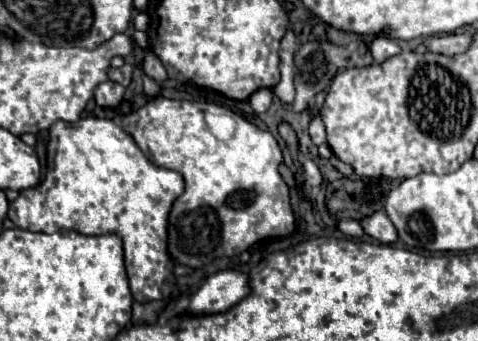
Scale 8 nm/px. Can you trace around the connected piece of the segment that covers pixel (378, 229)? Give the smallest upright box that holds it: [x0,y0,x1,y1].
[361,210,397,244]

